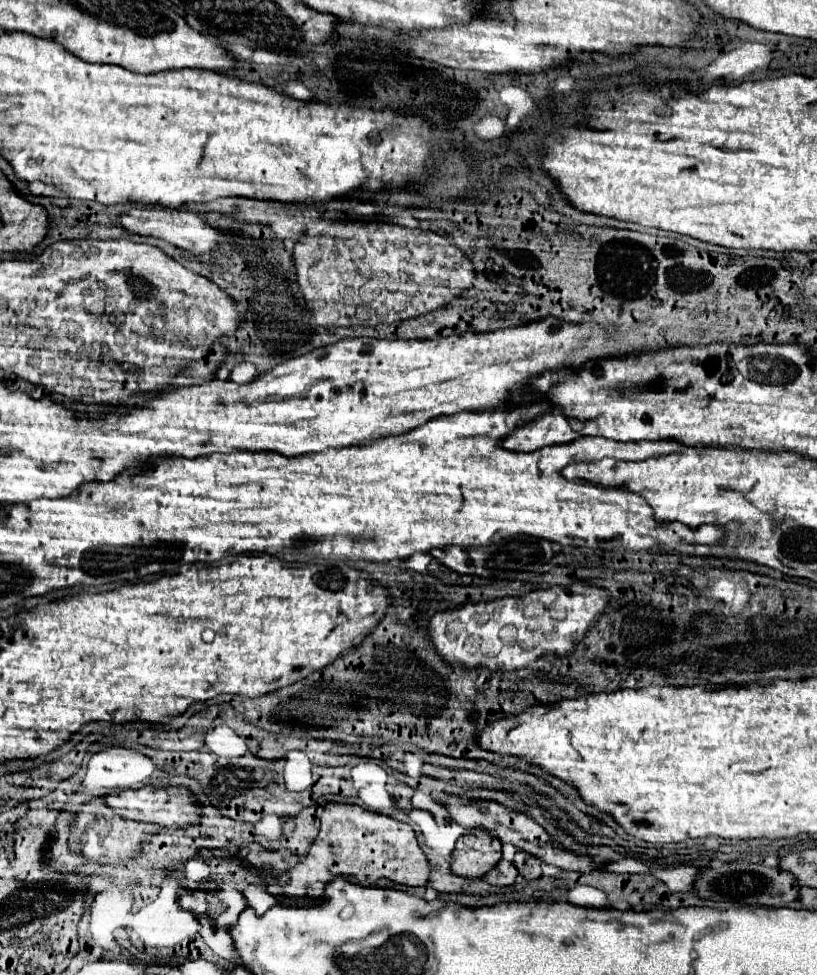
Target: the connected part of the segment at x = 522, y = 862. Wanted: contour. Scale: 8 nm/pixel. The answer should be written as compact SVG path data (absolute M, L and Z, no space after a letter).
M518 850L516 852L516 858L514 858L514 866L518 868L518 872L526 878L526 880L536 880L542 876L542 870L540 870L540 860Z

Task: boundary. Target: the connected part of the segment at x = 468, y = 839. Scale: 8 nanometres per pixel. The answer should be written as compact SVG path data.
M470 830L456 842L450 856L452 874L462 878L486 876L502 858L502 844L486 830Z

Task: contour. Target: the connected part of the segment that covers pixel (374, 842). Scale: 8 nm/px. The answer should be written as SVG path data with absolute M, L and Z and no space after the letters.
M370 812L372 816L374 815L374 820L371 820L370 824L369 821L357 823L355 817L352 817L353 821L350 821L350 816L348 818L346 814L341 816L345 817L346 822L330 818L330 816L324 818L324 824L320 828L318 838L312 844L310 854L306 856L306 860L298 862L292 868L288 866L288 860L292 856L288 850L280 850L280 852L264 850L260 856L248 856L248 862L256 870L264 870L274 876L282 876L286 872L290 876L286 884L286 896L290 898L318 900L324 896L326 884L332 882L336 876L358 878L360 886L372 886L378 878L388 878L404 886L426 886L430 866L422 848L416 842L414 830L404 822L398 822L384 814Z

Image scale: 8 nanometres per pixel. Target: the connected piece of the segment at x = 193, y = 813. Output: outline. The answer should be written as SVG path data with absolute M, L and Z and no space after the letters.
M166 788L156 790L156 800L148 798L124 798L124 796L106 796L108 808L116 814L138 820L158 824L162 828L186 828L188 824L196 824L200 820L198 806L192 794L186 788Z

